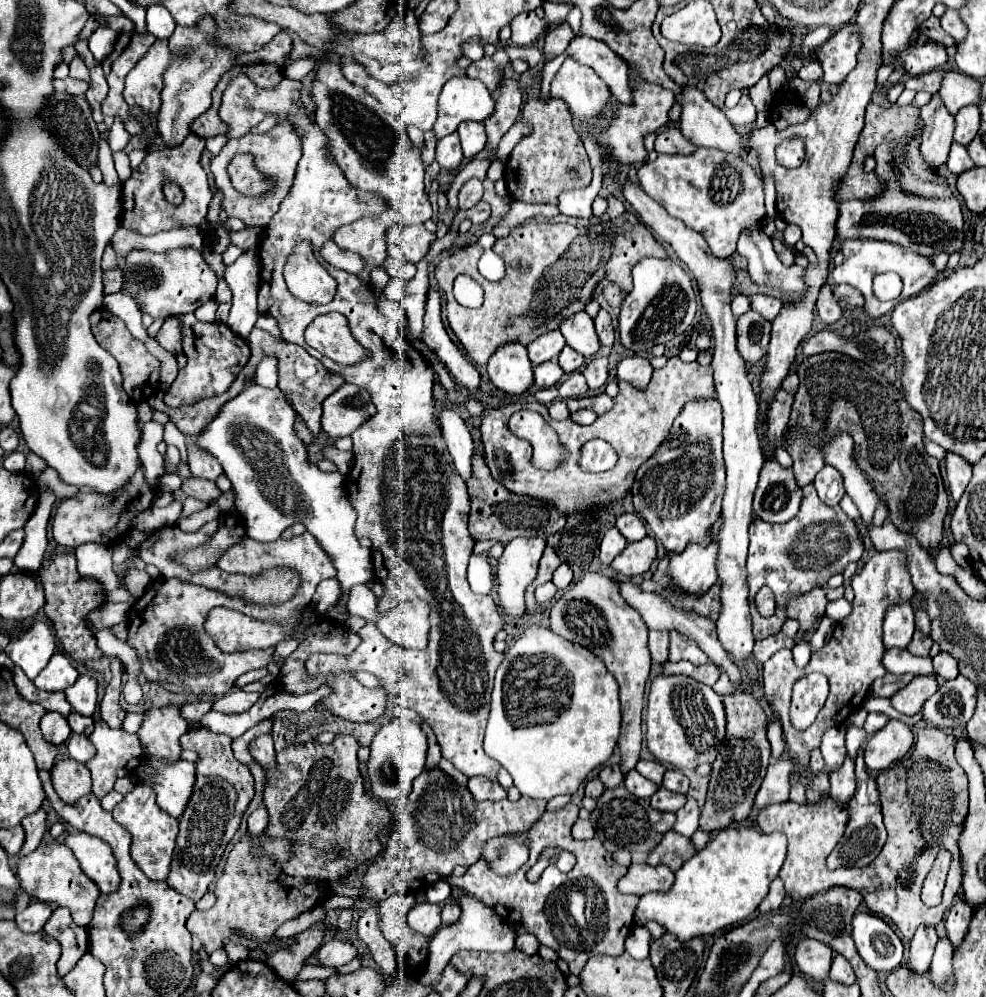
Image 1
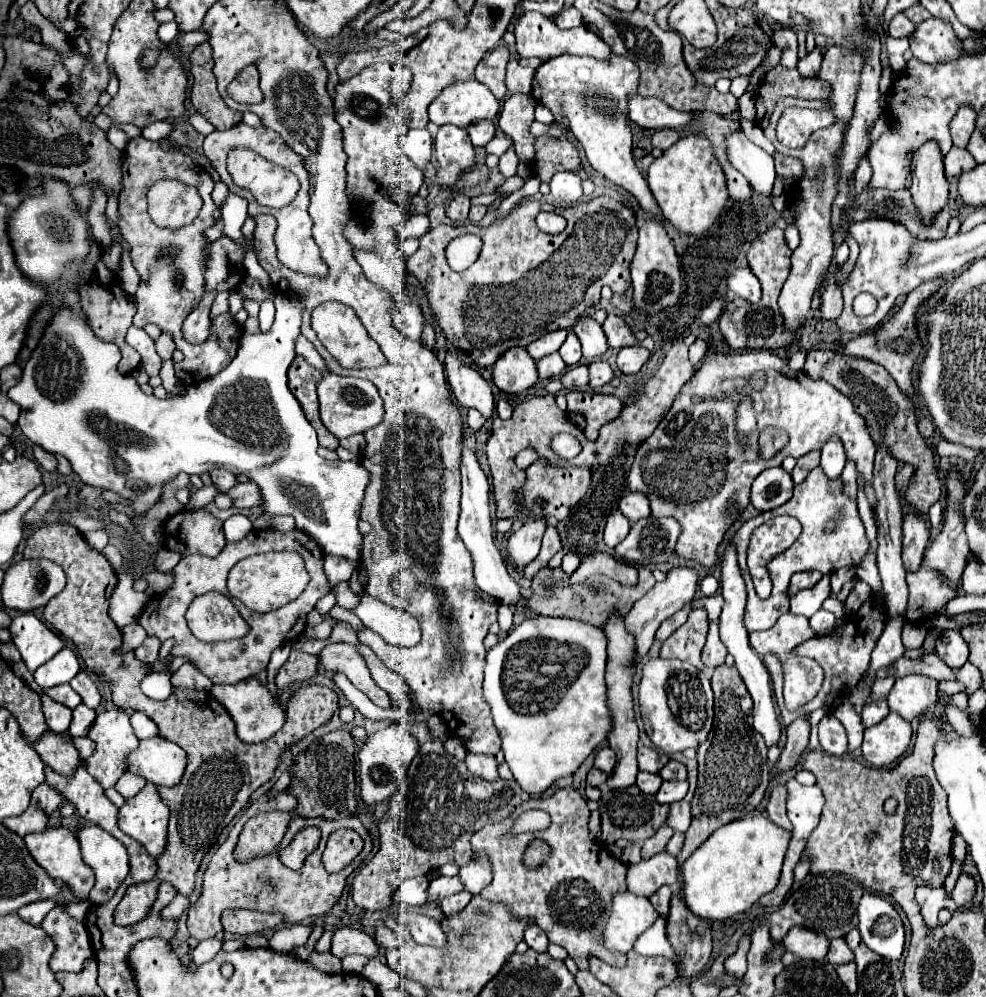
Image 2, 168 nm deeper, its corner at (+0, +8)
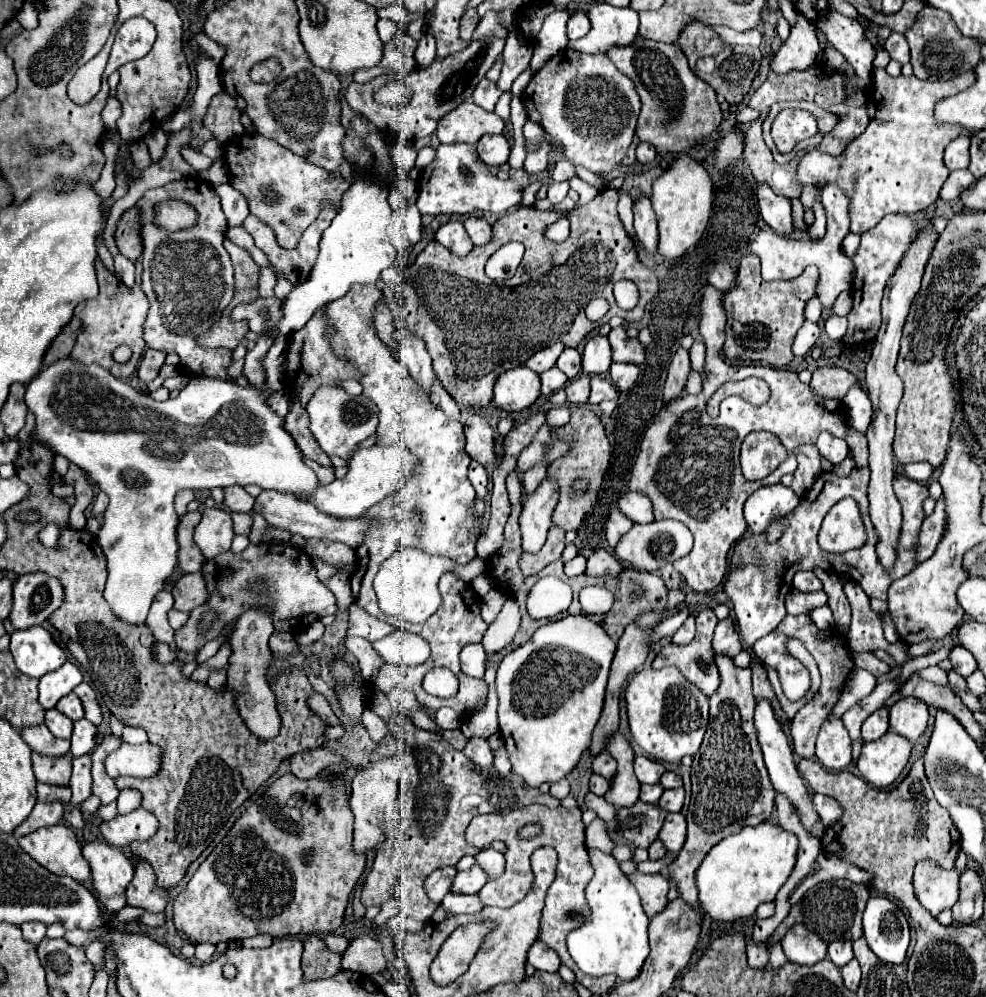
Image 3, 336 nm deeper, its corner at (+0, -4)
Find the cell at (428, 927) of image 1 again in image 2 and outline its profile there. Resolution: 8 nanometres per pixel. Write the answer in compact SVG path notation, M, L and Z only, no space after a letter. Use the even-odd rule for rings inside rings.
M439 875L437 879L433 879L429 883L429 901L437 903L439 897L449 897L449 895L459 893L459 891L463 891L463 883L461 883L461 879L457 875L455 877Z

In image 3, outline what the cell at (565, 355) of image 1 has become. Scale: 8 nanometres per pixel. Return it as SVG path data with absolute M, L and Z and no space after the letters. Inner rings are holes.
M567 347L567 349L559 355L559 359L557 359L557 367L559 367L569 379L577 377L577 375L581 373L581 355L579 355L579 351Z

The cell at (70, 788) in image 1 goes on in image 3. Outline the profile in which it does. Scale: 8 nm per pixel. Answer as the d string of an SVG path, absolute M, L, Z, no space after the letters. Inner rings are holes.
M45 725L29 727L27 731L21 731L21 737L31 747L33 753L47 757L65 757L69 753L69 741L55 739Z

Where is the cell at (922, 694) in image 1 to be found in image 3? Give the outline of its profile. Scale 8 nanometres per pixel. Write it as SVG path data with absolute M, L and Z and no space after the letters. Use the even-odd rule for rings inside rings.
M903 697L889 709L889 725L895 733L915 741L927 727L927 703L917 697Z

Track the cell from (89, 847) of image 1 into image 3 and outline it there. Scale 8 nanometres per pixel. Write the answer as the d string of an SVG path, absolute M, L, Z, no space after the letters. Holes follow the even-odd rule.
M91 841L83 847L83 857L91 865L93 887L99 905L107 915L125 907L125 889L133 879L131 859L105 841Z

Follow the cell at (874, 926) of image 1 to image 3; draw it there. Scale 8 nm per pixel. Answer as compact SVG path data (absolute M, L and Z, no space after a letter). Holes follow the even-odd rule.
M871 897L863 913L863 937L885 963L901 965L909 947L909 925L899 907L887 897Z

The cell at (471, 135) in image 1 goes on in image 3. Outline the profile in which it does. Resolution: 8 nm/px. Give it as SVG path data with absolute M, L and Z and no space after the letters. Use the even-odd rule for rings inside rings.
M483 135L477 141L477 153L487 165L501 165L509 157L509 143L505 135Z

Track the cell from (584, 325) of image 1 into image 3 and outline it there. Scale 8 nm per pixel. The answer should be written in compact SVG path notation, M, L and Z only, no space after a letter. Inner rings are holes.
M593 335L583 349L583 371L587 375L605 373L611 365L611 347L607 337Z

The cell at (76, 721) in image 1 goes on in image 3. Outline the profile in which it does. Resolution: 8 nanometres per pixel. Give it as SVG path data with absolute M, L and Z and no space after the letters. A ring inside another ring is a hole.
M87 719L75 721L71 737L71 755L79 757L83 753L91 753L95 745L97 745L97 727Z

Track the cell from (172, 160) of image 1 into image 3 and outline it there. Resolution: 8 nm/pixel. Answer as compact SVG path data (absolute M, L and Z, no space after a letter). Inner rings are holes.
M187 177L167 183L159 189L149 189L135 207L139 209L143 239L141 289L151 305L143 323L143 339L147 347L161 349L165 353L177 353L181 357L183 373L189 377L229 379L227 369L233 363L231 351L213 351L195 345L197 333L207 331L221 317L221 311L225 309L225 305L229 305L233 297L233 267L227 251L223 249L227 223L219 203L219 195L205 181L197 177ZM169 197L179 197L191 203L201 213L201 219L189 231L165 233L155 231L155 225L151 225L153 205Z

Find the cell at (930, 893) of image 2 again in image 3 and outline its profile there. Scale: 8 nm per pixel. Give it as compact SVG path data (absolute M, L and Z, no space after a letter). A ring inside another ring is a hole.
M923 861L915 867L915 897L919 903L937 917L939 911L951 909L959 895L959 873L955 869L943 871L937 863Z

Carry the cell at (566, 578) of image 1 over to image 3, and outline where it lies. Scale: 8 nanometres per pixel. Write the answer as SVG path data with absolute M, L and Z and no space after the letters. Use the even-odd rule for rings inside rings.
M577 555L575 559L565 563L565 575L567 577L575 577L575 575L581 575L581 573L585 573L585 557L583 555Z

